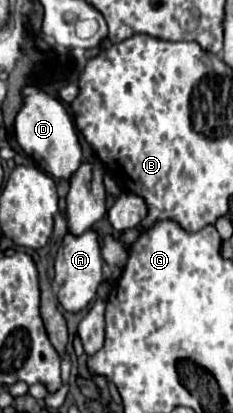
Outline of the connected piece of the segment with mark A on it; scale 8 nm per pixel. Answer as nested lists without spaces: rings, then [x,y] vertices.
[[[85,231],[79,237],[65,235],[63,245],[61,245],[61,249],[57,253],[57,259],[55,259],[55,283],[59,285],[57,299],[59,299],[59,303],[65,311],[79,313],[79,311],[87,309],[87,305],[95,299],[97,289],[103,281],[101,265],[103,265],[101,245],[99,245],[99,239],[97,239],[95,231]]]

